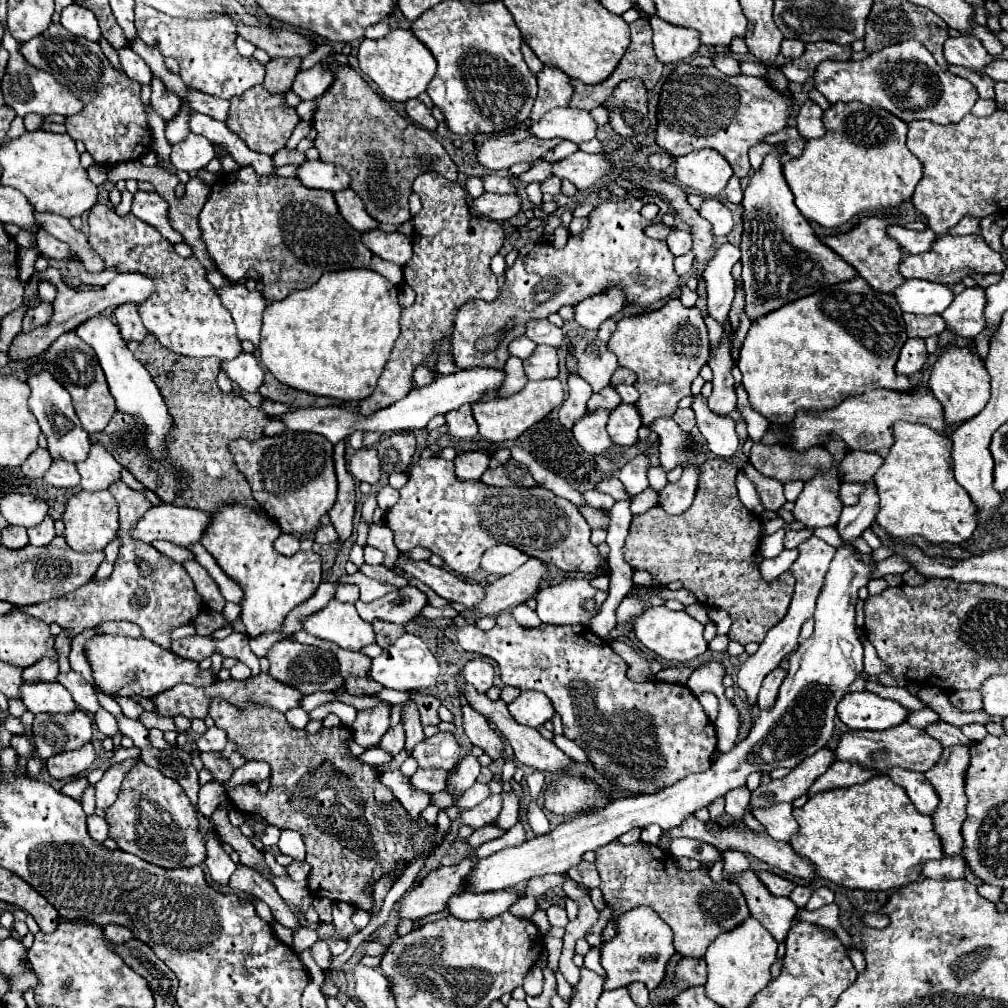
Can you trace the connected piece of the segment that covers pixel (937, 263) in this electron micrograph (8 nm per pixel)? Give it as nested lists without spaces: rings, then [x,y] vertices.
[[[970,234],[970,236],[942,236],[934,242],[930,252],[908,256],[900,262],[900,274],[904,278],[918,278],[918,280],[928,280],[936,284],[958,284],[962,282],[964,276],[972,274],[990,274],[990,272],[1004,272],[1006,264],[1002,256],[992,250],[980,234]]]

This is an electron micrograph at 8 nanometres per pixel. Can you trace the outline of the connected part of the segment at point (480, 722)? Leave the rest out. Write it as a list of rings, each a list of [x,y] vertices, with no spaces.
[[[462,706],[462,714],[464,714],[464,732],[470,738],[470,742],[482,748],[484,754],[488,754],[492,760],[500,760],[504,744],[502,738],[492,730],[488,720],[472,706]]]

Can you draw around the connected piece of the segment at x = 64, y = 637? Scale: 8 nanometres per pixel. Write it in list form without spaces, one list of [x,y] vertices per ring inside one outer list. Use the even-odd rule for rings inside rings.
[[[62,630],[60,636],[56,636],[56,640],[54,640],[54,650],[56,650],[56,656],[58,656],[60,670],[62,670],[62,672],[68,672],[68,670],[70,670],[70,664],[68,663],[70,642],[68,642],[68,634],[66,634],[64,630]]]

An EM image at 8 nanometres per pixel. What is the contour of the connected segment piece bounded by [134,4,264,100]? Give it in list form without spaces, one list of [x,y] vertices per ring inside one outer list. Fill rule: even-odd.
[[[136,4],[134,24],[138,36],[160,50],[162,56],[172,56],[180,64],[180,78],[190,90],[198,90],[216,98],[230,100],[232,96],[244,94],[248,88],[262,84],[264,66],[254,58],[242,58],[236,52],[236,28],[228,16],[216,16],[212,20],[184,20],[170,18],[154,8]]]

